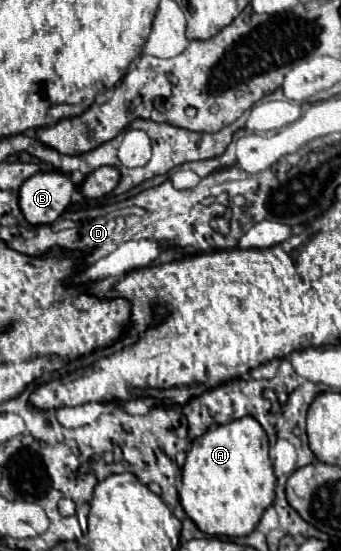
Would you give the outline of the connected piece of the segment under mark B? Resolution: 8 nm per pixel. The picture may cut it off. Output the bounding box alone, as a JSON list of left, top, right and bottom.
[19,170,75,226]

